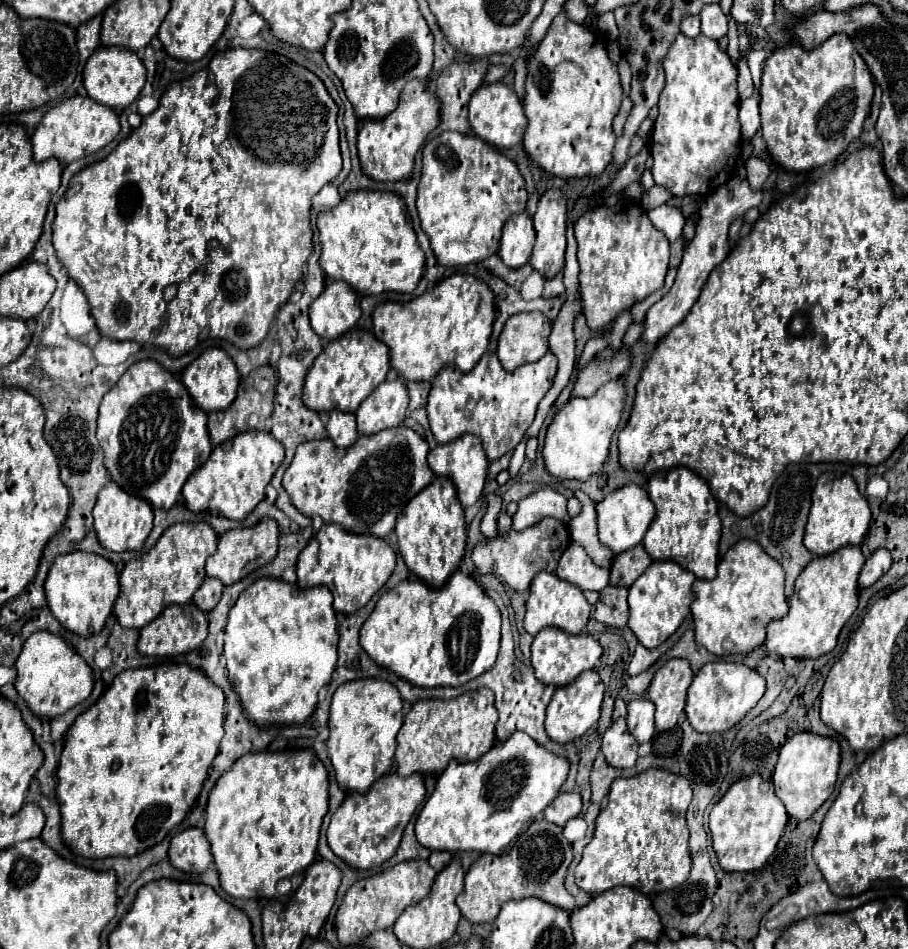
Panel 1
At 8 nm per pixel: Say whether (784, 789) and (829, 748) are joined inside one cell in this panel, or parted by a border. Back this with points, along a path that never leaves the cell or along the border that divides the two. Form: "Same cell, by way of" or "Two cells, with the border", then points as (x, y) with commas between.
Same cell, by way of (804, 763)

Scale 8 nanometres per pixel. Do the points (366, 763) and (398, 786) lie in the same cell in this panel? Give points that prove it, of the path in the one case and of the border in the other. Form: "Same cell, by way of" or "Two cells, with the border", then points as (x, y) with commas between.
Two cells, with the border (347, 793), (367, 793), (377, 779), (388, 774)

